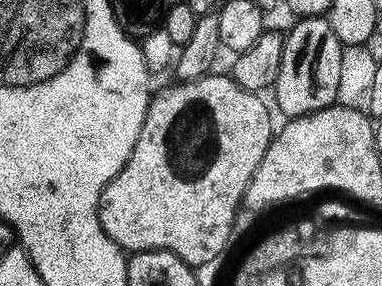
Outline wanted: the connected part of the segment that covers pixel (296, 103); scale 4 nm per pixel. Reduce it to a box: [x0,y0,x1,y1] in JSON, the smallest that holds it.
[275,17,343,119]

